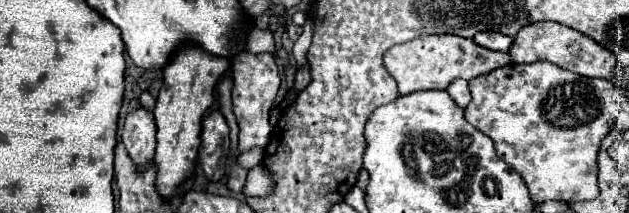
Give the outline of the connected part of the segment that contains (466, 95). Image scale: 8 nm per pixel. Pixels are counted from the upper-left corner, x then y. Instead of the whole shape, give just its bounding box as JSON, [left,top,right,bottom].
[446,80,470,108]

